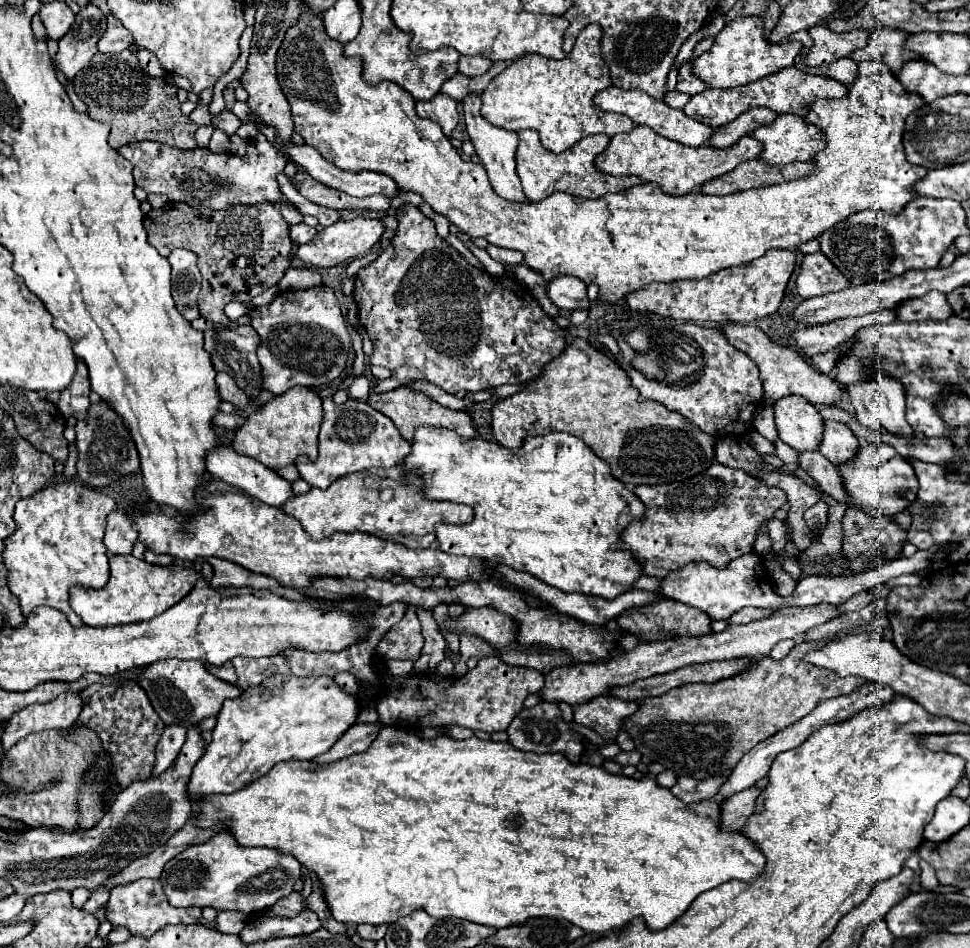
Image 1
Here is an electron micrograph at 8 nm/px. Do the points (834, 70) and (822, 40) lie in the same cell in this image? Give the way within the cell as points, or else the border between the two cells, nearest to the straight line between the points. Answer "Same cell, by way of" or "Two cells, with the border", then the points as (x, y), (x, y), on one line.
Two cells, with the border (806, 51), (806, 56), (803, 60), (804, 65), (813, 68), (849, 57)

